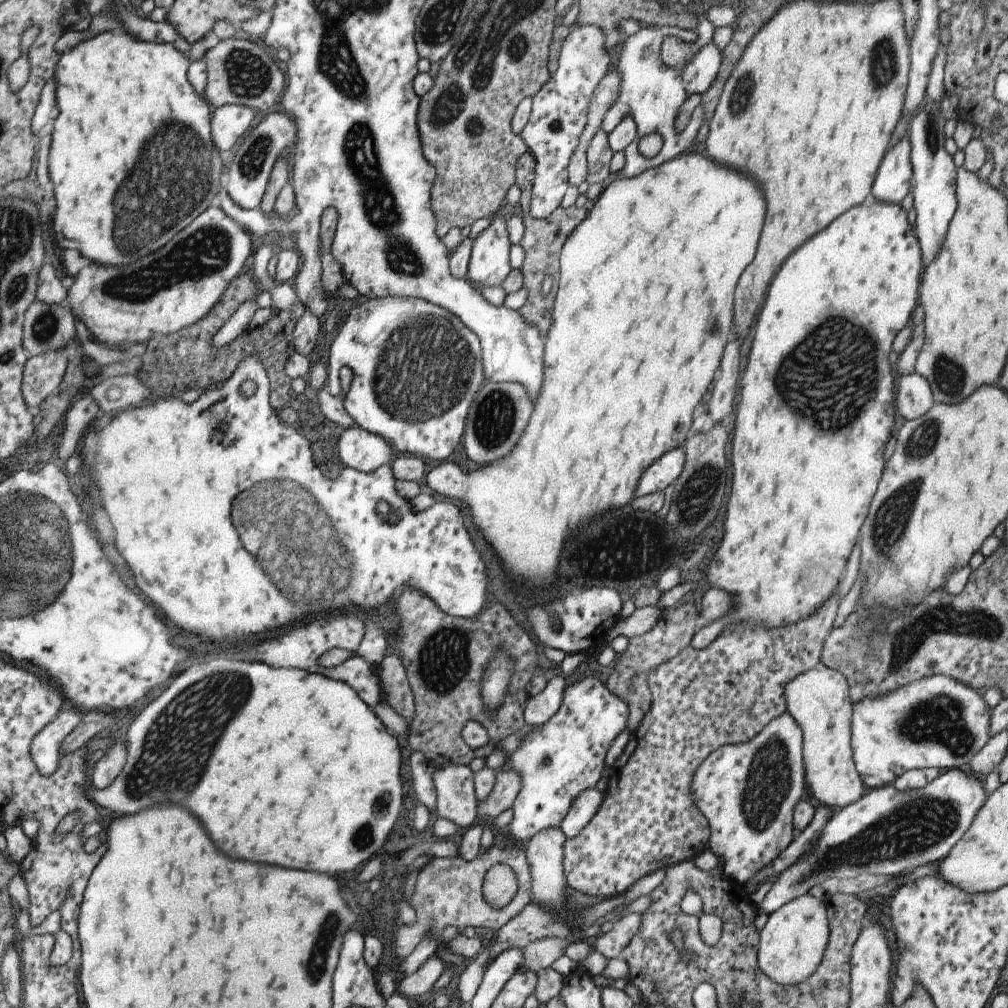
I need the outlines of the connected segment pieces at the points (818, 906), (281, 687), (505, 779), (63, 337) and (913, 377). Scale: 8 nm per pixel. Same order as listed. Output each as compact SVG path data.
M810 894L794 898L768 915L768 922L759 932L757 960L760 970L772 982L793 985L804 982L818 968L830 938L825 901Z
M214 658L212 662L200 662L200 664L192 664L188 670L184 670L182 674L178 674L172 684L156 698L152 700L138 716L136 720L130 724L128 732L126 732L126 746L128 746L128 760L122 768L122 772L116 776L116 780L111 782L110 786L106 786L104 790L96 789L90 790L89 799L95 804L98 802L102 808L108 808L112 810L114 814L134 814L134 812L140 812L148 806L152 806L154 802L174 802L174 804L180 804L180 806L186 806L190 812L194 812L200 822L206 826L210 838L214 840L214 844L228 856L232 858L244 858L244 860L258 860L258 862L268 862L268 864L278 864L278 866L286 866L286 868L300 868L300 870L316 870L316 872L326 872L326 874L342 874L342 872L350 872L354 870L356 866L360 866L362 862L370 860L372 857L379 855L383 851L383 844L386 841L388 835L392 832L392 828L398 820L398 814L400 814L400 808L402 808L402 777L400 776L400 768L402 768L402 752L398 746L398 740L396 739L393 732L391 732L378 717L376 717L373 709L358 696L358 692L354 688L350 688L345 682L340 682L339 680L334 680L333 678L328 678L326 675L312 674L311 672L306 672L306 670L300 670L299 668L284 668L284 667L272 667L268 664L258 664L258 662L240 662L240 660L232 660L232 658Z
M505 766L498 770L496 784L490 796L484 802L478 803L478 819L481 823L486 825L488 820L493 820L504 810L512 808L520 788L522 788L522 780L511 767Z
M35 299L25 311L23 348L28 357L62 349L76 339L70 308Z
M904 374L899 376L898 394L896 394L896 408L898 414L906 420L914 420L924 416L935 404L930 382L920 374Z

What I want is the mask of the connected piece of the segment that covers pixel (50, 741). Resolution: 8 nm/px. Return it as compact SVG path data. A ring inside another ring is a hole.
M65 705L58 716L32 738L30 755L42 776L50 776L54 770L58 770L60 745L80 724L83 715L78 708Z

